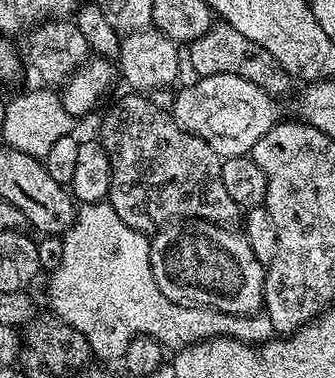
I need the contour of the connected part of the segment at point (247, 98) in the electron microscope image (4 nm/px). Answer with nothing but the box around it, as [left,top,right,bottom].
[173,75,280,160]

